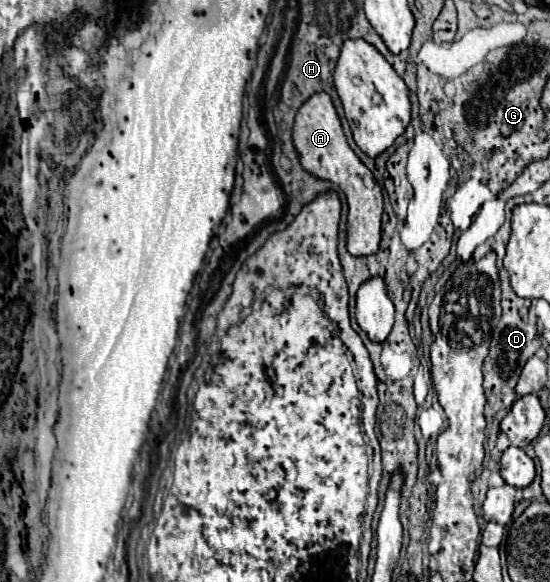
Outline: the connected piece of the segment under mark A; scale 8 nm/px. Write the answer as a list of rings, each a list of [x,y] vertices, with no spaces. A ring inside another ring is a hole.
[[[326,93],[312,95],[296,113],[292,141],[300,157],[300,165],[314,177],[332,181],[338,185],[348,199],[348,243],[346,249],[350,255],[372,255],[380,249],[380,219],[382,219],[382,189],[374,181],[370,169],[354,155],[346,143],[342,123],[338,113]]]

